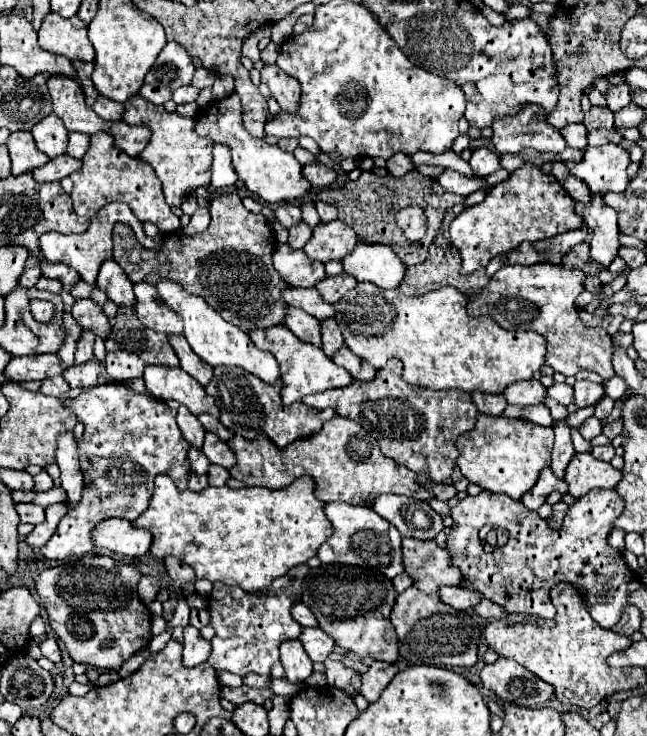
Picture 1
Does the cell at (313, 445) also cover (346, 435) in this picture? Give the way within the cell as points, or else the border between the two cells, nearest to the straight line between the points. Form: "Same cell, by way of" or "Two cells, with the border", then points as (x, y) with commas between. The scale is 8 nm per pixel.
Same cell, by way of (318, 441)

